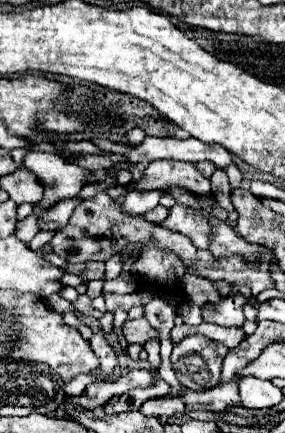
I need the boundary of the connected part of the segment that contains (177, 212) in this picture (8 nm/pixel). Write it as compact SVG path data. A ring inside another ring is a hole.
M174 205L168 219L164 219L160 225L184 233L196 247L208 247L208 231L212 231L212 227L208 227L208 219L204 219L204 215L192 215L188 207Z

